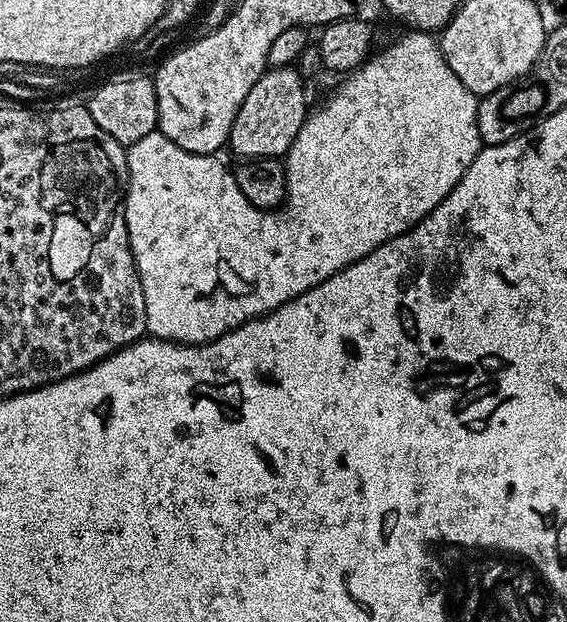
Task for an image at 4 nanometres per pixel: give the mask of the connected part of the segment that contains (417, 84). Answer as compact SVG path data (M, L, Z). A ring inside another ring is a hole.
M406 31L399 41L391 43L382 54L371 56L366 64L358 66L346 81L318 110L311 112L289 153L284 158L286 167L286 200L273 211L258 209L248 199L244 199L244 191L236 183L233 172L217 156L209 153L193 153L184 151L172 139L168 139L160 131L144 135L135 145L129 146L126 155L126 166L130 179L126 187L126 226L130 250L140 275L140 283L144 291L144 307L146 308L146 332L151 337L162 341L176 341L180 345L203 345L215 341L220 335L239 329L246 321L263 317L276 307L288 303L296 295L324 283L332 275L336 275L344 267L364 259L376 247L388 243L396 235L406 233L413 225L420 223L433 211L442 200L460 183L464 171L472 167L476 155L484 148L480 139L480 131L476 127L476 111L479 98L464 83L460 83L456 71L448 67L442 49L437 40L426 31Z

